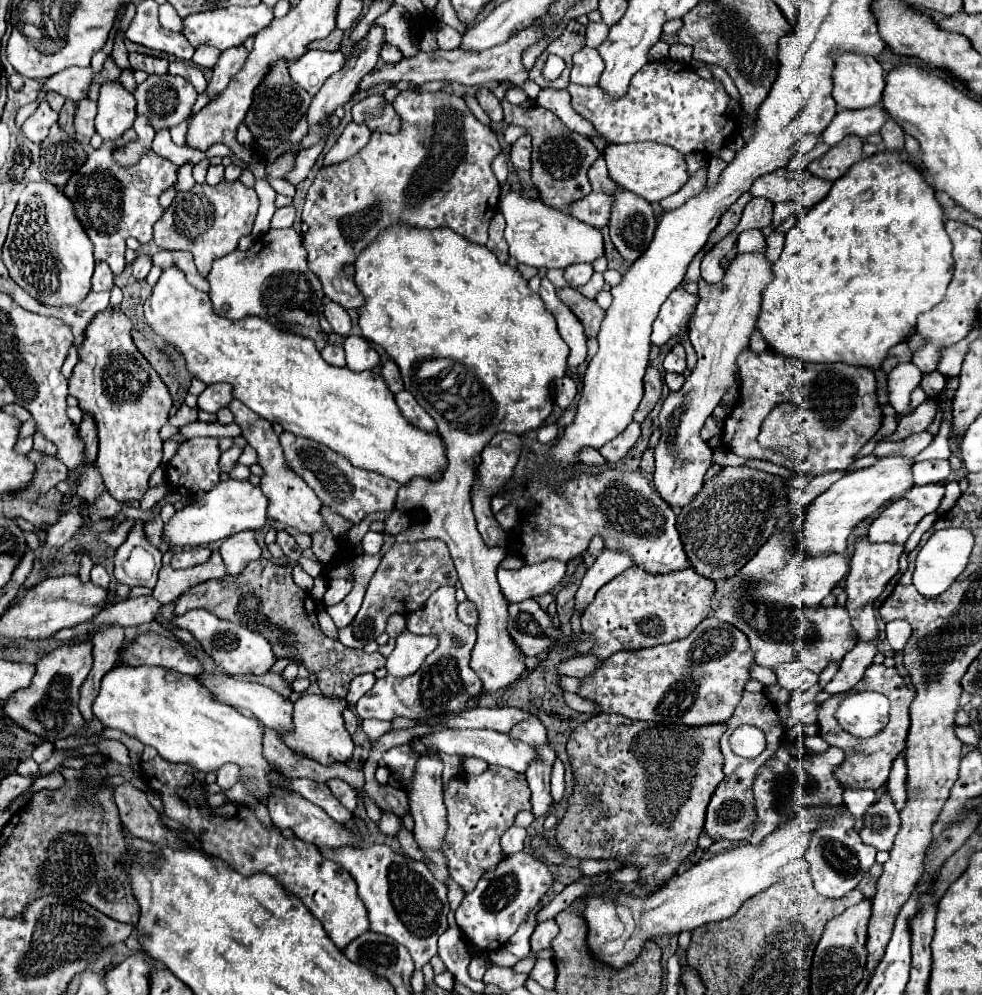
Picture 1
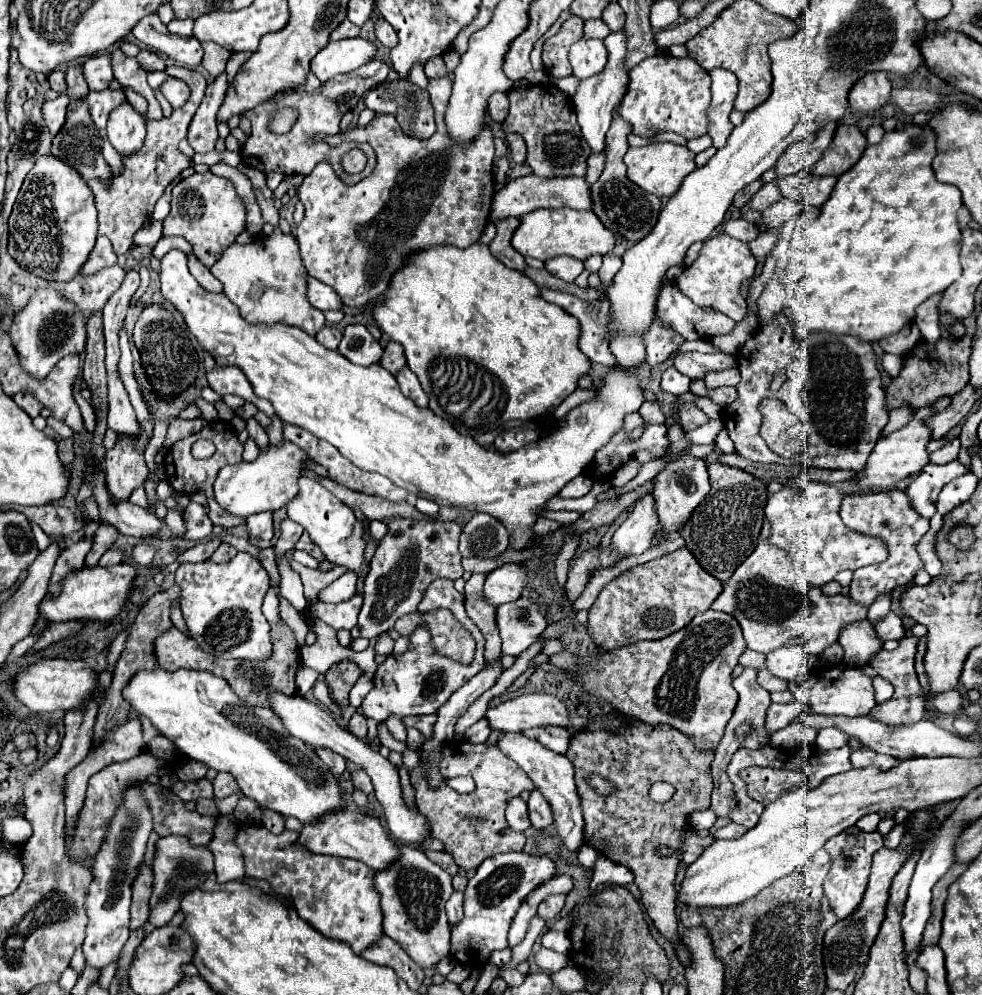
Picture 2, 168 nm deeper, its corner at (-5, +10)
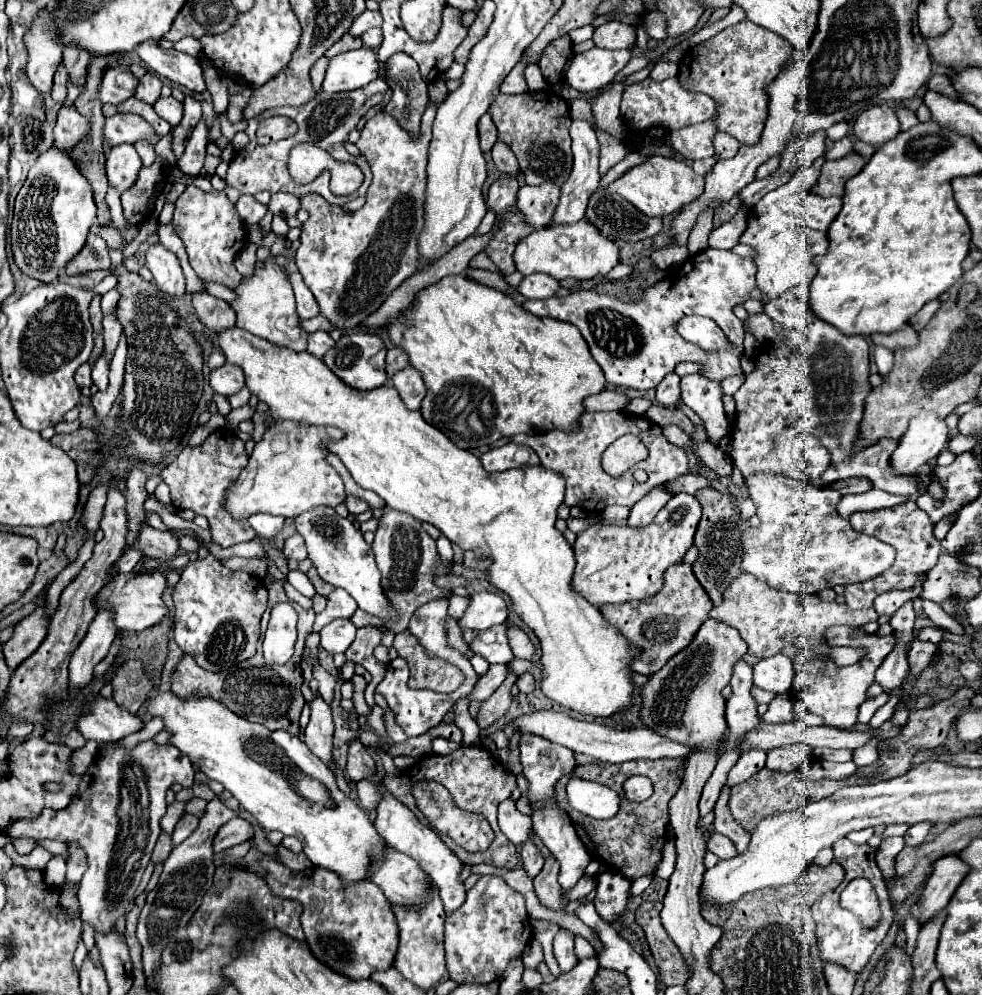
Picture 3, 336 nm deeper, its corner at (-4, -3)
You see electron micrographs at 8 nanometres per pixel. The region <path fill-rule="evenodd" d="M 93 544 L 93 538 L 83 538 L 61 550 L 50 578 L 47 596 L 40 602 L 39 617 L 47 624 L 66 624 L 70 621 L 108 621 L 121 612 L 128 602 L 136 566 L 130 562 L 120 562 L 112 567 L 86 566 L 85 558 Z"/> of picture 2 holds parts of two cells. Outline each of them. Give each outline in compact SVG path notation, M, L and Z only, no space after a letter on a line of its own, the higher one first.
M83 538L81 541L71 544L67 549L61 550L50 578L47 596L55 595L56 591L59 590L59 582L63 580L70 570L83 567L92 544L93 538Z
M120 562L112 567L86 566L72 569L59 582L59 590L55 595L44 596L40 602L39 617L47 624L66 624L70 621L92 622L108 621L121 612L125 602L128 602L133 579L137 574L136 566L130 562Z

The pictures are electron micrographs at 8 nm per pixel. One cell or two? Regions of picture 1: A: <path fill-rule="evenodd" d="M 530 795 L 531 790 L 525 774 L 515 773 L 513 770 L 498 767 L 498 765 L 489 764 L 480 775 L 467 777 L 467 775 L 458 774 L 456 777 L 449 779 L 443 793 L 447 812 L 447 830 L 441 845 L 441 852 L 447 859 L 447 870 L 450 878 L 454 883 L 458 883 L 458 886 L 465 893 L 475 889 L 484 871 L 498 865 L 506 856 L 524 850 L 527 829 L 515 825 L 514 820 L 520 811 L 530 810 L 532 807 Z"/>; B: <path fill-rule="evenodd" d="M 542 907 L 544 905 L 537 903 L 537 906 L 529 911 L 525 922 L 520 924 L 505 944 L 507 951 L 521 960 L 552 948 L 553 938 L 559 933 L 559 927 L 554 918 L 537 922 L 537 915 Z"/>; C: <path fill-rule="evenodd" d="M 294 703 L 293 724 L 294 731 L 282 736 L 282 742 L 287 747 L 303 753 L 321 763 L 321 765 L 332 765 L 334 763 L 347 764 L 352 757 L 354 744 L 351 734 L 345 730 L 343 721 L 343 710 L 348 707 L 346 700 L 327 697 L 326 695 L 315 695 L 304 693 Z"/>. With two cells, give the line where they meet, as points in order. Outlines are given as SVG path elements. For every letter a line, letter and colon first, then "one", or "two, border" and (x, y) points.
A: two, border (513, 823), (499, 839), (501, 852), (505, 856)
B: two, border (536, 921), (529, 937), (529, 946), (533, 954)
C: one

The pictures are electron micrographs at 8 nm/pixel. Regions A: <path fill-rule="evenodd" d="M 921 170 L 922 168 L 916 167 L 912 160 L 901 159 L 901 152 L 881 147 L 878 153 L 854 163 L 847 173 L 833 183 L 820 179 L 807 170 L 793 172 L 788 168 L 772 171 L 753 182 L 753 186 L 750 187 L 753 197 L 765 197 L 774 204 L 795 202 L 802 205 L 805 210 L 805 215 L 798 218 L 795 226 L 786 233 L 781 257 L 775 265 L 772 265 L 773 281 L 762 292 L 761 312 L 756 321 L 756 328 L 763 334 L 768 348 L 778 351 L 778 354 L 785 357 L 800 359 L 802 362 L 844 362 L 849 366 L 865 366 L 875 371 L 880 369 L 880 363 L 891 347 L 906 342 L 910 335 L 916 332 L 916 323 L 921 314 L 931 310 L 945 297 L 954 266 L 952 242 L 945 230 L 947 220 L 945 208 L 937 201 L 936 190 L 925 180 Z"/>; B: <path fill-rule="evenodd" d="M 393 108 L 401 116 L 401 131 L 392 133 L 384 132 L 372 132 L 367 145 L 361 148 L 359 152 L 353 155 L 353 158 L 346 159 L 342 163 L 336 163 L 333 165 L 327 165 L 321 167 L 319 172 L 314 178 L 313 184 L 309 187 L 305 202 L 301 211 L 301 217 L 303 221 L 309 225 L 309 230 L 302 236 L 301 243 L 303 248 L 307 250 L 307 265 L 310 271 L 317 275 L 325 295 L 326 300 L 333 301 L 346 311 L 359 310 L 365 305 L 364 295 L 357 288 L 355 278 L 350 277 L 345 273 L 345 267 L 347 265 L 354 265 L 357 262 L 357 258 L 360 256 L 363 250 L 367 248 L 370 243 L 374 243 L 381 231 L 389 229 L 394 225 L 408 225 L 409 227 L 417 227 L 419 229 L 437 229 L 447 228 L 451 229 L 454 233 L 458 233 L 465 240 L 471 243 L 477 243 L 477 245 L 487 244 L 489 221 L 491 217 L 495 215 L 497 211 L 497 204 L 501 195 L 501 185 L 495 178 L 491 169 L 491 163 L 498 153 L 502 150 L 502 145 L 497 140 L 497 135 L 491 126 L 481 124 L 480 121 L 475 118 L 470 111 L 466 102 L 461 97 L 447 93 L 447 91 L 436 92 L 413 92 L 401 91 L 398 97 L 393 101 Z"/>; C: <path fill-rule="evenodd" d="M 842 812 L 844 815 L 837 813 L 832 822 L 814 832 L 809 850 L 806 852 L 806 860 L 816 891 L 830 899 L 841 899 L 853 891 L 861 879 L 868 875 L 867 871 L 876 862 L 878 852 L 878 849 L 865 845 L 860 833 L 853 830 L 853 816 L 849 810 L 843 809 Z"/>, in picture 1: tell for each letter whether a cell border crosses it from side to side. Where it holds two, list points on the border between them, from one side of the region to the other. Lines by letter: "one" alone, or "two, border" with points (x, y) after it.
A: two, border (832, 183), (823, 198), (805, 211)
B: one
C: one

